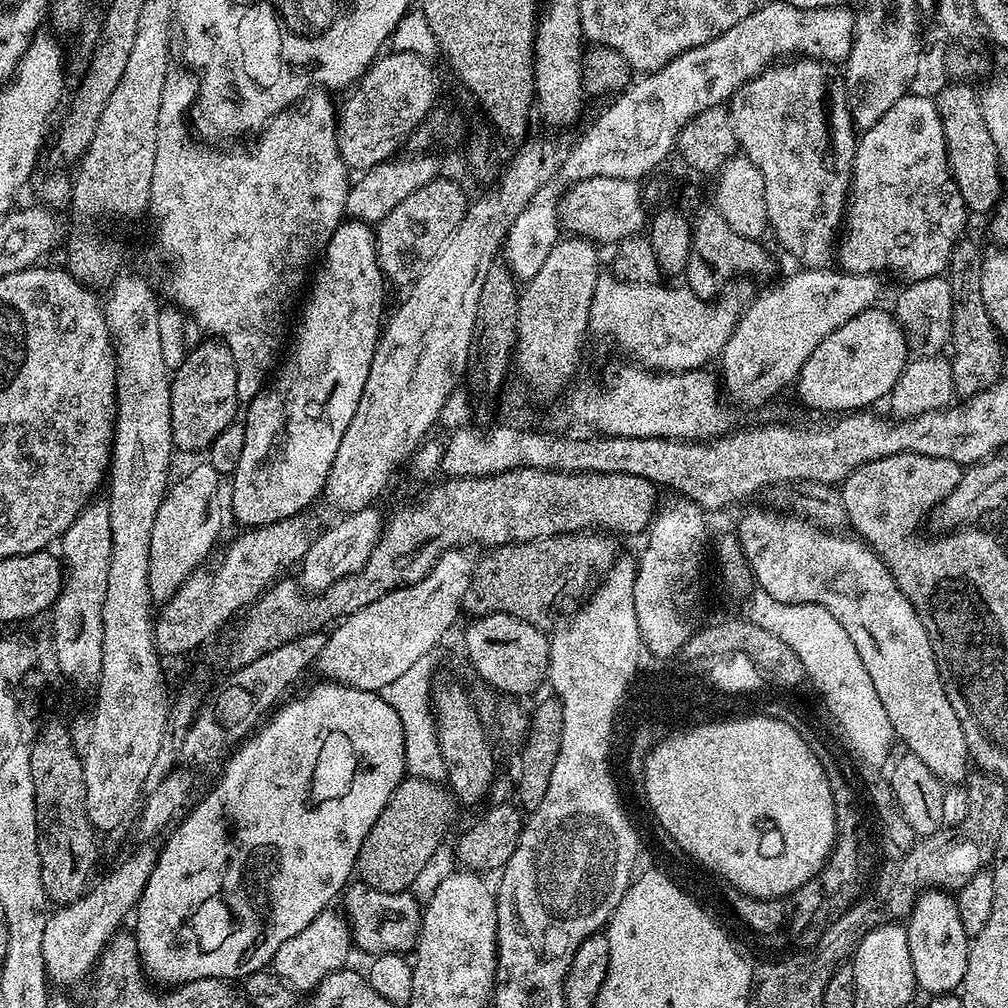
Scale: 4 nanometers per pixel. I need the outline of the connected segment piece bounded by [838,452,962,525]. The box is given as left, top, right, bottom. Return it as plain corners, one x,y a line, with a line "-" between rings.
894,454
874,462
858,466
839,485
838,493
849,525
858,522
862,512
882,512
888,506
898,504
898,500
926,500
926,496
943,496
959,484
961,465
946,458
930,458
926,454

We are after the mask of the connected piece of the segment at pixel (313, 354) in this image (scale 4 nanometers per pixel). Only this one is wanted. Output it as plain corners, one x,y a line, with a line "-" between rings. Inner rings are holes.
345,219
338,230
334,230
324,248
323,260
324,265
315,269
316,281
312,289
311,284
307,289
308,301
300,312
300,325
296,328
292,345
290,340
266,390
258,393
246,406
246,443
242,445
242,458
238,458
238,466
230,477
230,483
232,512
237,522
244,524
240,526
249,529
301,515
308,510
304,508
321,499
342,436
358,409
366,378
370,374
370,362
374,362
376,343
382,335
386,277
380,268
380,259
376,257
373,229
362,220

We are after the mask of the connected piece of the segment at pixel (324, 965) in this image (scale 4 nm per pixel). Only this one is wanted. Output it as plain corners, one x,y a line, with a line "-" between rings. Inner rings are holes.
332,911
320,912
304,930
298,930
294,938
286,938
286,942
278,946
274,971
293,989
315,989
320,981
328,977
329,972
336,972
349,963
348,955
354,952
354,932
350,927
349,917
343,911

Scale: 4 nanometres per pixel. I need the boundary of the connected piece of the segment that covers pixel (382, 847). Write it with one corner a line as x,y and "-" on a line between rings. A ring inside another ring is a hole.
411,775
401,780
362,842
355,866
359,879
374,890
409,891
422,866
445,843
444,831
452,820
451,802
449,789
443,783

